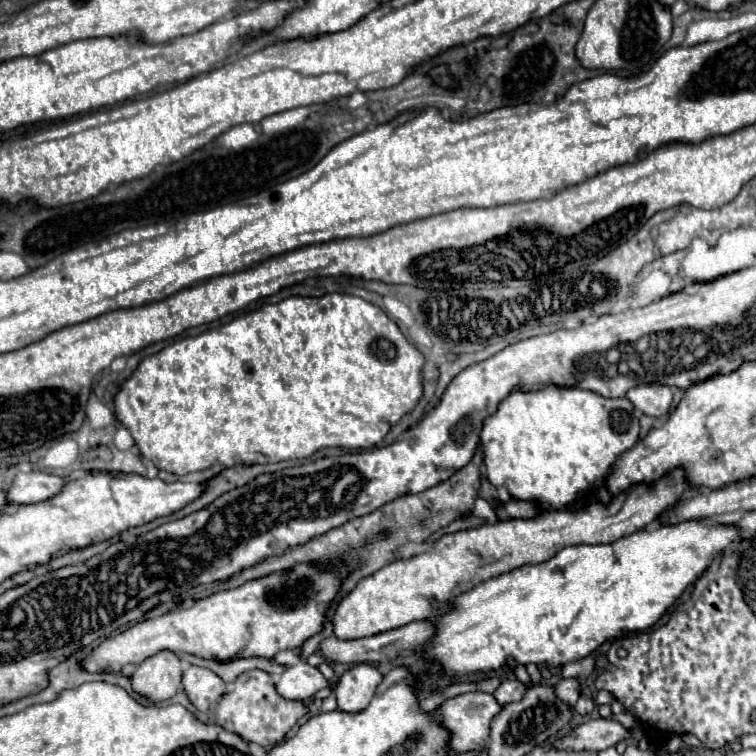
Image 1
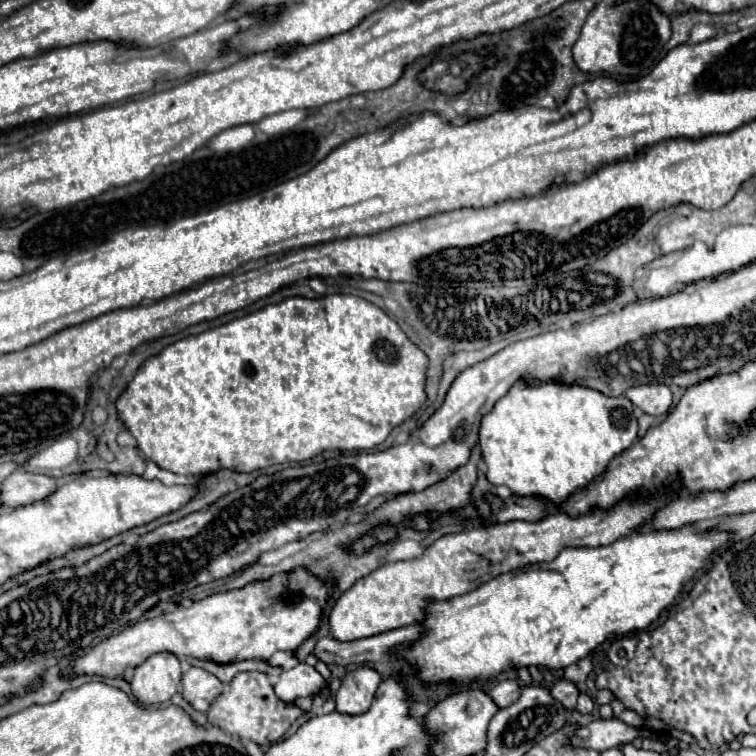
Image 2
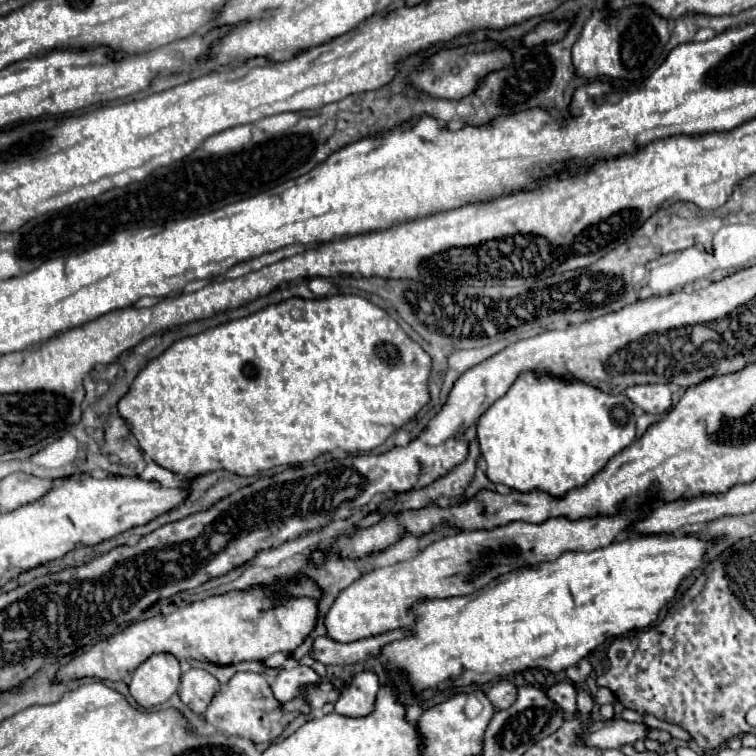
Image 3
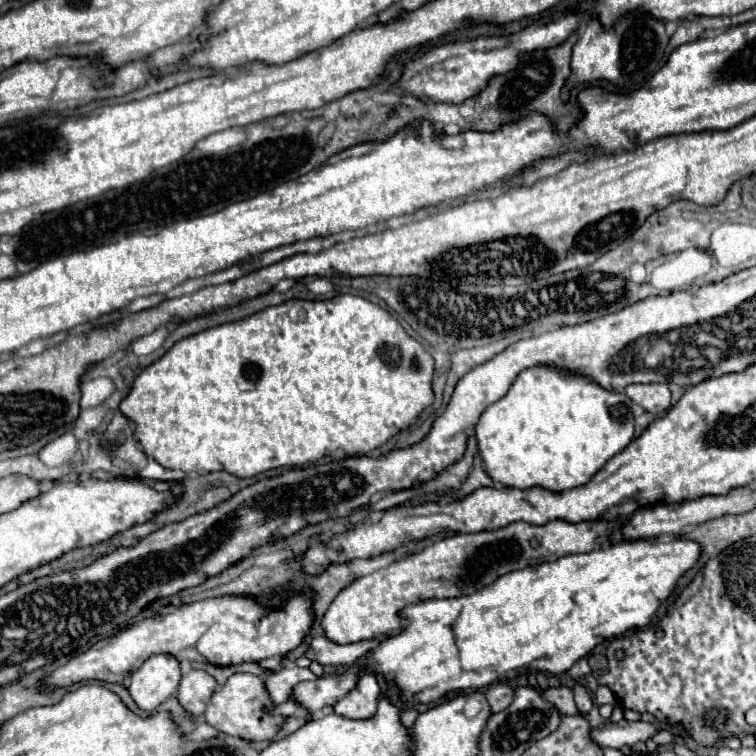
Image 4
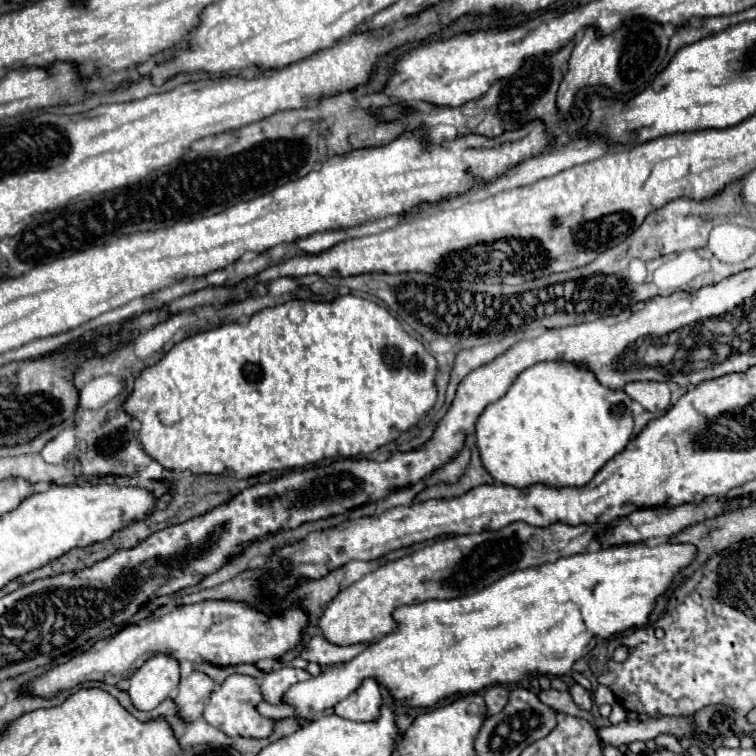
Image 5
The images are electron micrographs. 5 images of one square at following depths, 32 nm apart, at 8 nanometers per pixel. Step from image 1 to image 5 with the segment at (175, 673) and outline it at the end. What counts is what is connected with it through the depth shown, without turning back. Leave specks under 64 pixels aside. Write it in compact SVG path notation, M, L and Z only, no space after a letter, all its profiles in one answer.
M156 654L130 678L130 700L138 710L154 710L180 682L180 668L172 656Z

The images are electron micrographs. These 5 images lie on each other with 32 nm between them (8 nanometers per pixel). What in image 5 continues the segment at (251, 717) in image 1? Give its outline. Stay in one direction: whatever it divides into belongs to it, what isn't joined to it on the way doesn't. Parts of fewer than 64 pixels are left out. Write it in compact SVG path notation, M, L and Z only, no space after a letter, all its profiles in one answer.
M234 674L230 678L226 678L212 694L210 700L202 712L202 716L206 718L208 724L212 724L214 728L220 728L226 736L244 736L244 738L266 738L272 734L272 720L266 720L264 716L260 716L256 712L256 704L264 700L258 688L258 682L250 676L240 676Z

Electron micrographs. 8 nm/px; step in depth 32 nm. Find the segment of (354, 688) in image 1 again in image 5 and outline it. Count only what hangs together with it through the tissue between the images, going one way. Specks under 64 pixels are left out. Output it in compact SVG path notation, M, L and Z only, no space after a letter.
M366 678L356 692L352 692L348 698L334 706L334 712L348 720L372 722L380 718L380 706L382 706L380 686L376 684L376 680Z

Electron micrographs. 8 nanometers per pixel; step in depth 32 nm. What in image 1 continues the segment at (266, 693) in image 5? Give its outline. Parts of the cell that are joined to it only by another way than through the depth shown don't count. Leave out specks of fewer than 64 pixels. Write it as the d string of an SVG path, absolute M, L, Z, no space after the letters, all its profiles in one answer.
M300 662L284 670L280 680L276 682L276 692L286 700L304 700L304 698L312 698L318 690L326 686L328 682L318 668L310 666L308 662Z

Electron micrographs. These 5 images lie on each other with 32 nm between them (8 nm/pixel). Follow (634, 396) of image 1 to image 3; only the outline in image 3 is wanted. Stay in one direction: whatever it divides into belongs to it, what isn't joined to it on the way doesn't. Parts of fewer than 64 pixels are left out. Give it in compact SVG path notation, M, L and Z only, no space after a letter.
M668 384L628 386L626 396L648 414L666 414L672 406L672 394L668 390Z

